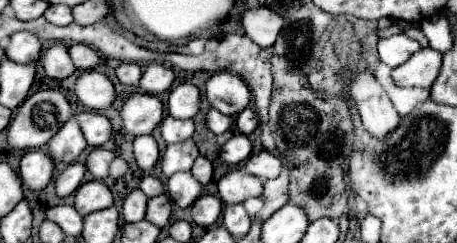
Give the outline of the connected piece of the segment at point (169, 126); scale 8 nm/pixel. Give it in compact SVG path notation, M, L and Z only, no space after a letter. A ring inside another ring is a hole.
M166 117L162 123L162 139L166 143L178 143L190 139L194 133L194 121L192 119L174 119Z

